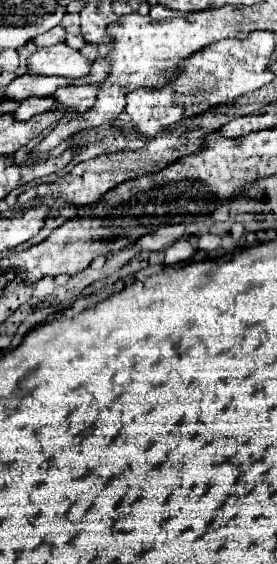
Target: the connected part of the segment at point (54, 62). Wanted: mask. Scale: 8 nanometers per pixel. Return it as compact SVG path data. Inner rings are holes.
M66 43L42 47L28 59L28 73L32 75L56 75L56 77L84 77L90 71L90 61Z

